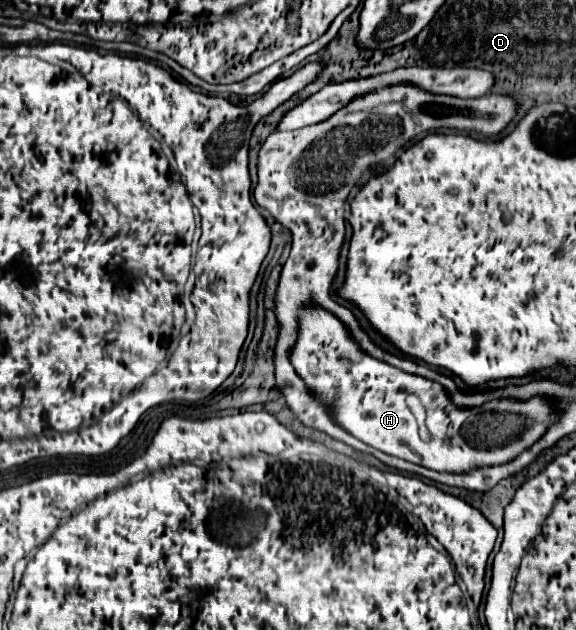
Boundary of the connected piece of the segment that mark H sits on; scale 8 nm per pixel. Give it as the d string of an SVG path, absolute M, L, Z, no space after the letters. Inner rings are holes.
M316 306L300 310L300 336L292 350L292 364L310 390L332 408L338 424L350 434L386 454L438 472L468 472L480 466L504 464L530 448L554 420L552 404L540 396L526 402L504 398L488 402L482 408L460 410L438 382L406 374L364 354L352 342L342 322ZM408 396L420 398L426 410L422 424L414 418ZM422 428L428 432L428 438L422 436Z

